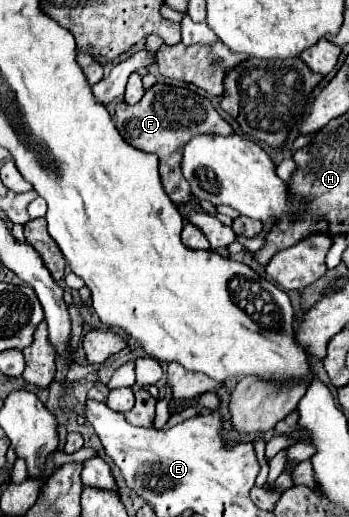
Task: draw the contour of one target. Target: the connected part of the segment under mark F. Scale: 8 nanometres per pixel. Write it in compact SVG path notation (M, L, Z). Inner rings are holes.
M155 83L151 89L145 91L143 99L137 105L127 105L127 103L117 103L115 107L115 125L121 133L121 137L135 149L145 151L145 153L155 153L159 157L159 173L163 187L171 201L175 205L185 205L191 199L191 191L187 185L187 179L181 173L181 161L183 161L183 145L191 141L191 137L205 133L205 135L231 135L233 129L231 125L213 109L209 99L181 99L177 105L177 93L171 89L171 85ZM171 109L181 109L179 115L171 115Z

